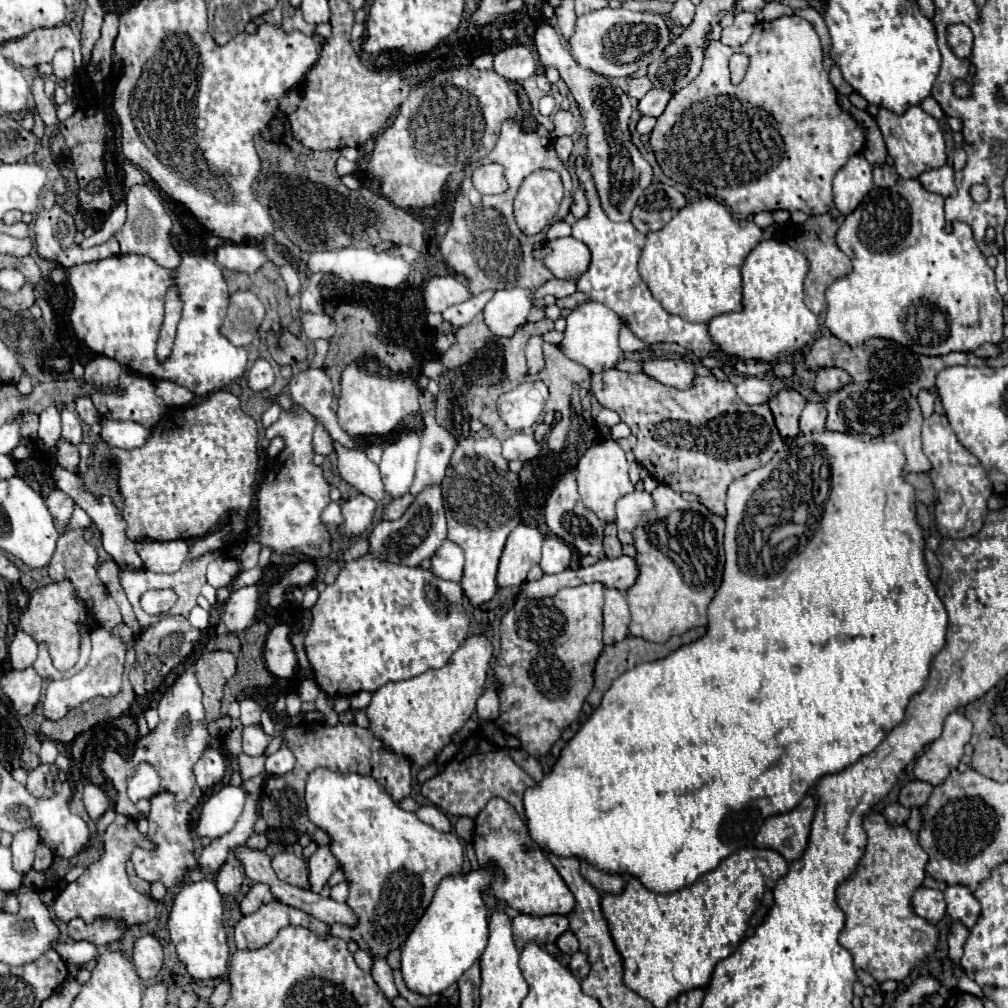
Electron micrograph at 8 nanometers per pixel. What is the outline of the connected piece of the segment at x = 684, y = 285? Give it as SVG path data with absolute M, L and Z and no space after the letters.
M701 198L697 202L689 202L661 232L651 232L647 236L647 244L643 248L639 260L639 272L653 298L661 302L661 306L687 322L709 322L715 316L739 312L741 304L741 266L747 254L759 244L761 228L753 224L752 216L748 220L737 220L731 212L715 198Z

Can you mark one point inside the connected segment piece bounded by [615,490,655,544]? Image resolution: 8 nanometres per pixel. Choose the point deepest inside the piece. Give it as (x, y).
(630, 508)

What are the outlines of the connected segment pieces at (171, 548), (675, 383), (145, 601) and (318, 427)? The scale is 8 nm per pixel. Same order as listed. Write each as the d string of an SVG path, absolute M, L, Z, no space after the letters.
M185 540L171 542L153 542L153 544L137 544L139 556L145 562L145 570L151 572L167 572L173 574L181 568L189 546Z
M653 358L643 362L645 374L657 382L673 388L691 388L695 380L695 366L685 360L661 360Z
M149 590L141 598L143 610L169 610L177 602L173 590Z
M321 422L315 424L313 446L314 452L317 452L317 454L331 454L333 452L333 438L331 438L331 434L325 430L325 426Z

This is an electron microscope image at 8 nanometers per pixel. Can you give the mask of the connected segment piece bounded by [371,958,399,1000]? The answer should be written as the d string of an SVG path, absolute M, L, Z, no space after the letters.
M379 958L379 960L373 962L373 972L371 974L373 974L373 980L377 982L377 986L381 988L381 992L389 1000L393 1000L395 996L399 996L399 992L395 988L395 982L393 982L393 972L391 972L391 968L389 968L389 964L387 964L385 958Z

